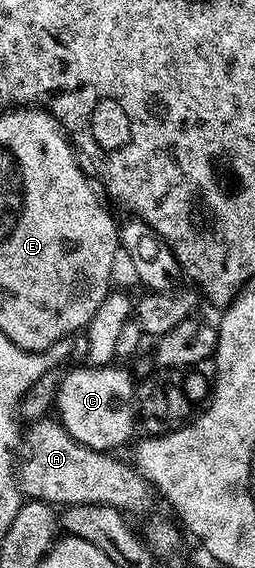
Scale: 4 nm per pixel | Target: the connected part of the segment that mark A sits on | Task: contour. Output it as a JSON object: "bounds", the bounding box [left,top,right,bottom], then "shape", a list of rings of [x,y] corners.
{"bounds":[17,419,153,515],"shape":[[[44,419],[42,421],[33,421],[26,426],[25,432],[21,437],[21,456],[17,461],[17,480],[19,487],[24,498],[32,501],[46,501],[48,504],[54,507],[66,507],[69,505],[80,505],[81,503],[101,503],[102,505],[108,505],[114,509],[123,510],[124,514],[132,515],[131,513],[143,513],[151,505],[151,497],[153,498],[153,490],[151,485],[148,483],[138,469],[135,468],[134,464],[128,463],[127,465],[123,461],[118,461],[115,455],[110,452],[101,449],[90,449],[85,447],[81,443],[77,443],[77,439],[73,439],[73,435],[69,435],[69,431],[65,431],[65,427],[59,424],[58,420],[55,419]]]}

